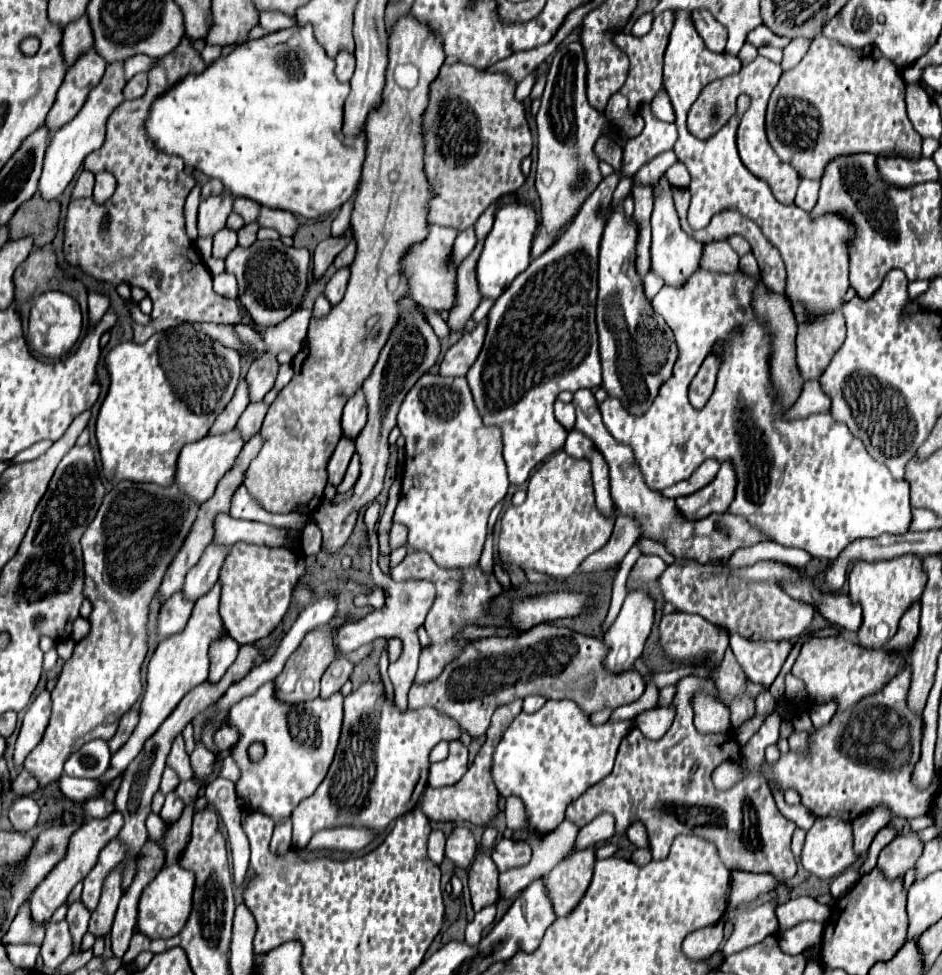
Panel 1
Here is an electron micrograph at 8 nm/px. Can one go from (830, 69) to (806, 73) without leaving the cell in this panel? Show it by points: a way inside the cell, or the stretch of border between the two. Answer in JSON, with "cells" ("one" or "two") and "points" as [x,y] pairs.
{"cells":"one","points":[[819,76]]}

